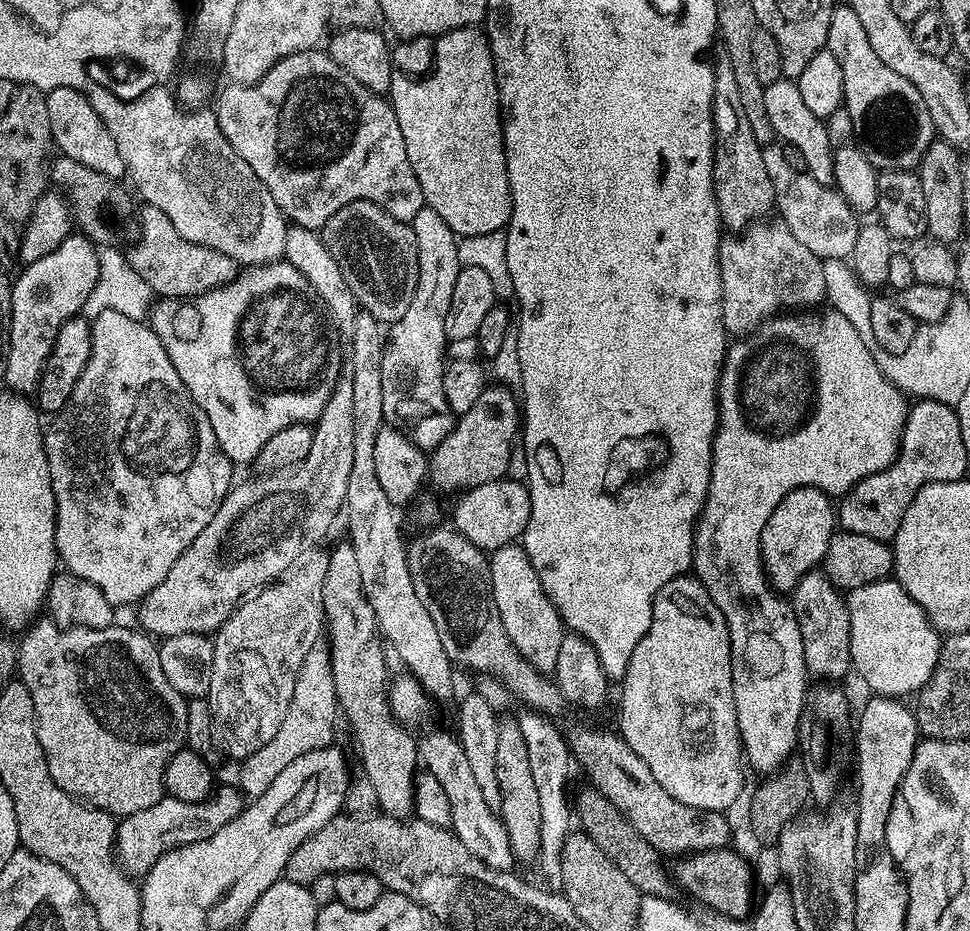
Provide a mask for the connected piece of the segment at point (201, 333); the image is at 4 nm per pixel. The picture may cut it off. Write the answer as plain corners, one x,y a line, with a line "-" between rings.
287,262
257,264
249,267
245,272
248,273
244,276
244,288
225,286
191,298
164,298
153,303
150,309
151,326
158,334
162,346
166,346
166,354
170,354
170,362
174,362
174,370
178,370
178,378
182,378
186,390
190,390
194,402
198,402
198,406
202,406
206,418
210,418
210,426
214,426
214,438
218,438
218,446
224,451
226,458
236,466
251,465
266,446
266,442
270,442
270,438
274,438
274,434
278,434
278,430
286,430
292,424
319,420
328,396
334,390
337,378
342,375
340,344
332,337
333,329
330,327
329,317
320,301
317,300
316,291
312,289
310,282
306,282
306,278
302,274
298,274
298,270
294,270
294,266
290,266

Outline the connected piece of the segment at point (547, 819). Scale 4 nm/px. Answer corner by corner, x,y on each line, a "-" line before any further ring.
524,710
518,719
522,726
522,738
526,738
526,751
530,758
530,770
534,777
534,786
538,789
538,803
542,814
542,834
540,835
540,855
538,865
544,876
552,882
559,881
562,874
562,850
570,834
568,823
573,823
574,812
570,807
570,796
564,791
568,788
568,775
574,769
572,749
563,731
559,732
551,724
545,713
535,710

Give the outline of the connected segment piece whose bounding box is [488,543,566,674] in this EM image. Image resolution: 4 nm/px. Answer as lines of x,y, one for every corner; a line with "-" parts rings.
519,543
507,544
491,553
488,569
492,597
510,642
519,650
522,658
526,658
526,662
533,664
539,672
552,674
566,629
558,610
554,610
550,598
546,598
546,590
542,590
542,582
538,582
538,574
534,574
530,558

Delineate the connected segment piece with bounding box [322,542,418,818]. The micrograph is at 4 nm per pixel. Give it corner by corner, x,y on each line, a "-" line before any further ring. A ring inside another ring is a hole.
341,542
330,548
322,602
326,640
332,653
336,702
343,719
345,716
352,723
356,748
364,763
362,774
374,785
378,793
378,809
383,815
411,817
418,771
418,744
414,736
412,740
411,734
404,729
407,727
392,714
385,649
378,639
376,615
362,590
362,574
358,570
352,544

